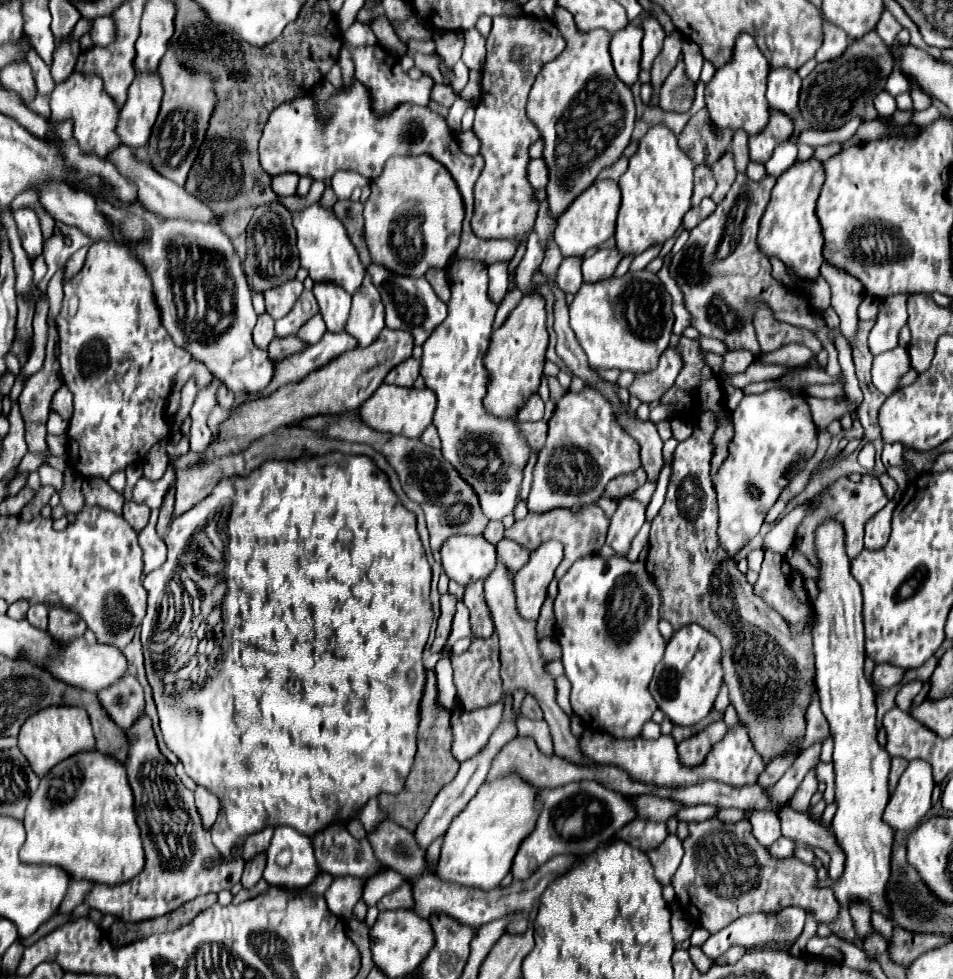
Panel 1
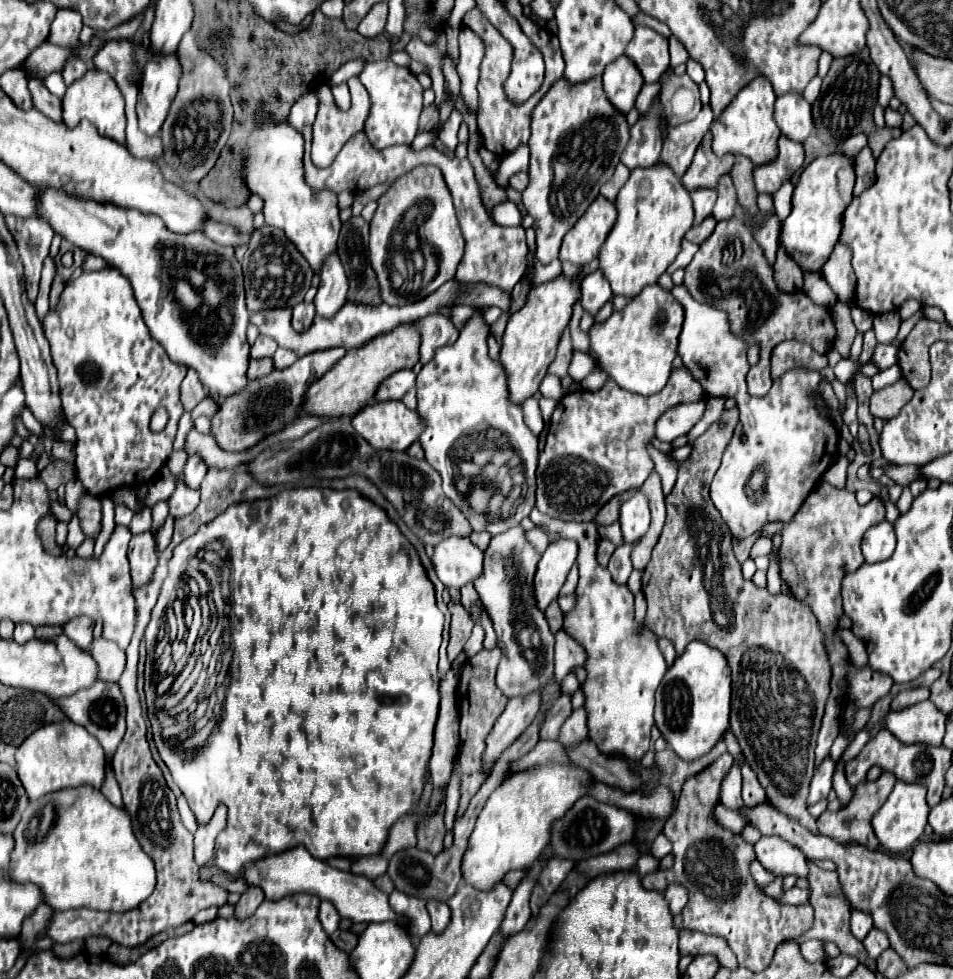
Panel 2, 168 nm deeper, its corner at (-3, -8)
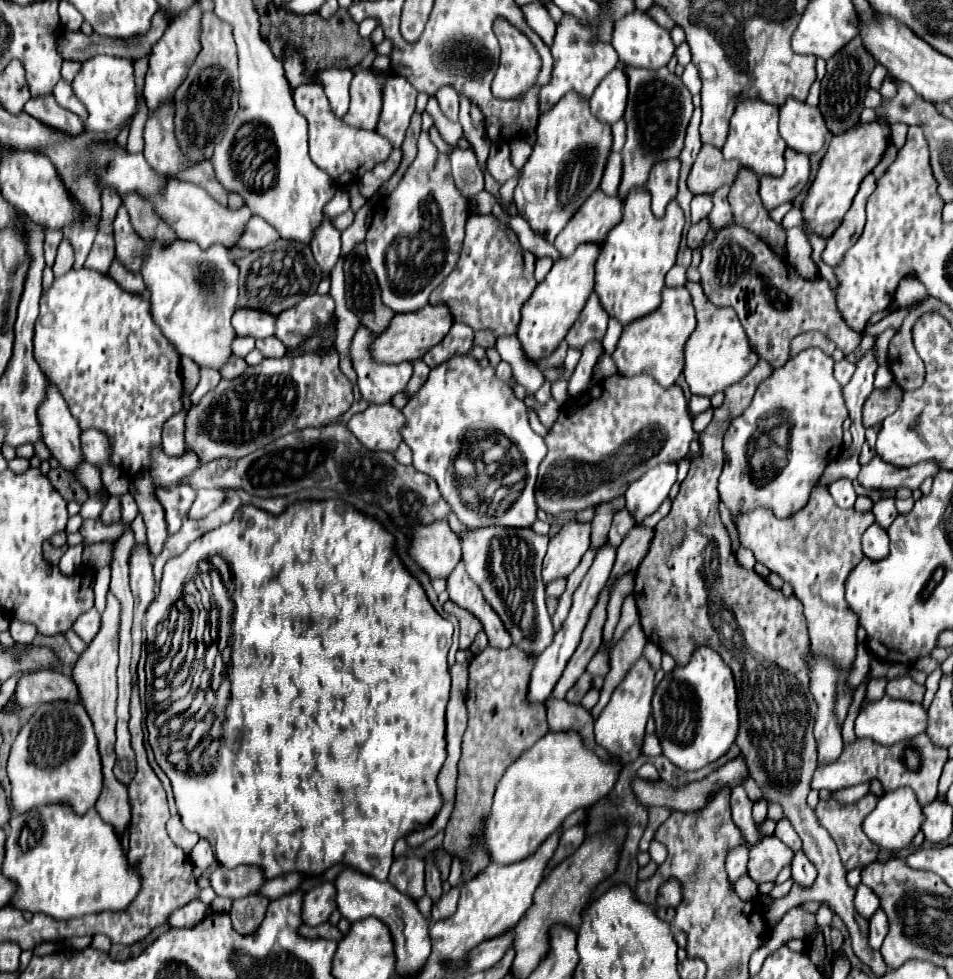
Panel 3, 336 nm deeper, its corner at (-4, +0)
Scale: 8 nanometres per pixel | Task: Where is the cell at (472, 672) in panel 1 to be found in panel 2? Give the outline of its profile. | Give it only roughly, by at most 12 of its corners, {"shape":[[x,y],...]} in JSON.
{"shape":[[499,648],[481,650],[461,672],[461,778],[457,818],[483,772],[485,740],[507,706],[495,686]]}

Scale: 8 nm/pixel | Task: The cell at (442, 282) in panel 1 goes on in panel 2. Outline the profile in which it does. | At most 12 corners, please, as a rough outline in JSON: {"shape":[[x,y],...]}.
{"shape":[[454,305],[451,320],[461,330],[471,320],[477,306]]}

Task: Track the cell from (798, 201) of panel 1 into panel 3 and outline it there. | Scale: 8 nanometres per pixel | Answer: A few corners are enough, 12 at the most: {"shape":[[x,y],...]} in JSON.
{"shape":[[890,126],[836,134],[802,202],[808,230],[828,240],[862,178]]}

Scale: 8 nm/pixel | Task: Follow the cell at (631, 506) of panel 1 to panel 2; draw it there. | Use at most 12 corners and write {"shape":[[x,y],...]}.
{"shape":[[641,490],[621,506],[619,522],[627,544],[639,540],[651,522]]}

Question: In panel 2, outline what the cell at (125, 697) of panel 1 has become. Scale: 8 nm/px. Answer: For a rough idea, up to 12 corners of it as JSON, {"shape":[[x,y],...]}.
{"shape":[[95,682],[53,700],[109,756],[125,734],[117,684]]}

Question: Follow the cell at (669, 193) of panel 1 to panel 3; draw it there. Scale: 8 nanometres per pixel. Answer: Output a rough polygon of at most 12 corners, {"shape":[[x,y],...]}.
{"shape":[[624,198],[600,244],[596,292],[624,324],[656,310],[684,210]]}

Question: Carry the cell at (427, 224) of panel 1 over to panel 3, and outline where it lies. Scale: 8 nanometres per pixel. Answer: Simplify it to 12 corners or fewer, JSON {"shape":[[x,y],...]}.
{"shape":[[420,134],[366,246],[382,300],[416,312],[456,268],[470,204]]}

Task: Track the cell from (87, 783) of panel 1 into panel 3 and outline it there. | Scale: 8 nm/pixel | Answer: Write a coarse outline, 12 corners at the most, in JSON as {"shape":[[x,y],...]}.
{"shape":[[96,808],[10,820],[12,904],[60,920],[128,908],[142,876]]}

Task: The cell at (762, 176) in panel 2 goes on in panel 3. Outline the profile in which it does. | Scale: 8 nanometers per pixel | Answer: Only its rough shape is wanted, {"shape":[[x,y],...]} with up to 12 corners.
{"shape":[[786,148],[780,178],[760,178],[766,210],[790,202],[810,176],[806,154]]}

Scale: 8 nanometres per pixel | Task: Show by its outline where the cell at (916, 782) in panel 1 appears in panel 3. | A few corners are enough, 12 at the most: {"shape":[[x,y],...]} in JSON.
{"shape":[[912,788],[884,792],[864,832],[880,848],[902,850],[924,812]]}

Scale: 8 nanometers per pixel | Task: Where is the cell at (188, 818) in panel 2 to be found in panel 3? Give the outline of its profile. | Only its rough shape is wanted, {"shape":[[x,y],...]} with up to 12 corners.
{"shape":[[180,814],[170,816],[166,828],[170,838],[186,852],[200,838],[184,828]]}

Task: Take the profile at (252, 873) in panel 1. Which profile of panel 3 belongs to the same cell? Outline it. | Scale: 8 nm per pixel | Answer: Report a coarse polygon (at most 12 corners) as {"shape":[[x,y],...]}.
{"shape":[[252,894],[232,900],[230,920],[240,934],[264,920],[268,898]]}

